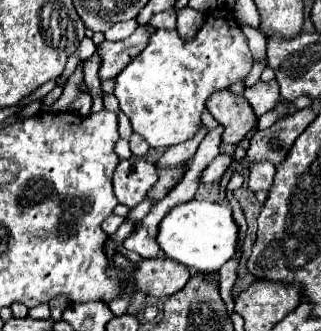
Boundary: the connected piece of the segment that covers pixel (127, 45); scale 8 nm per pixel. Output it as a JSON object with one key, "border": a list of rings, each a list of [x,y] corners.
{"border":[[[139,26],[129,38],[121,42],[109,42],[103,40],[97,46],[97,54],[101,56],[101,68],[99,68],[99,78],[101,80],[115,80],[117,74],[135,58],[139,52],[147,46],[151,32],[147,26]]]}

